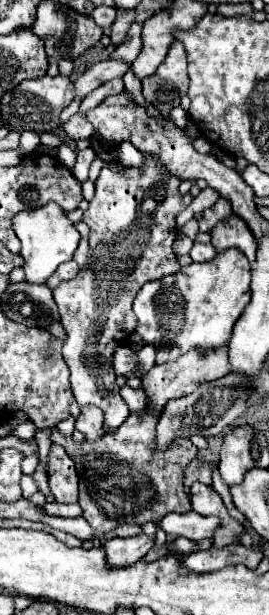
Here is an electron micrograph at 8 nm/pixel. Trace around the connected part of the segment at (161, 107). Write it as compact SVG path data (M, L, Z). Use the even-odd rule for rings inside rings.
M174 42L158 70L142 80L142 94L162 116L168 116L174 106L180 106L180 98L186 90L186 50L182 42Z

